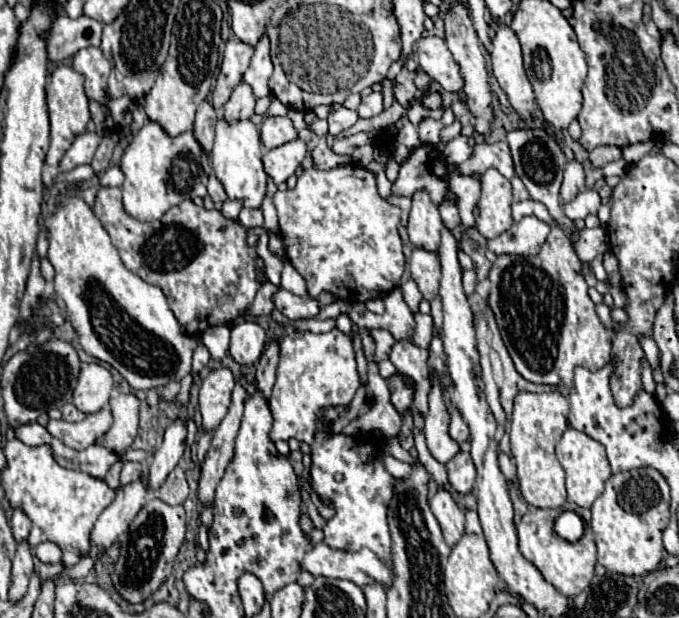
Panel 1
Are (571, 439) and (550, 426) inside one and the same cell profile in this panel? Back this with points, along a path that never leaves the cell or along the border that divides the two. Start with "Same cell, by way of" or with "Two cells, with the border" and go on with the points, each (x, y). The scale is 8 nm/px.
Two cells, with the border (567, 492), (565, 487), (565, 470), (560, 462), (558, 462), (555, 447), (568, 426)

